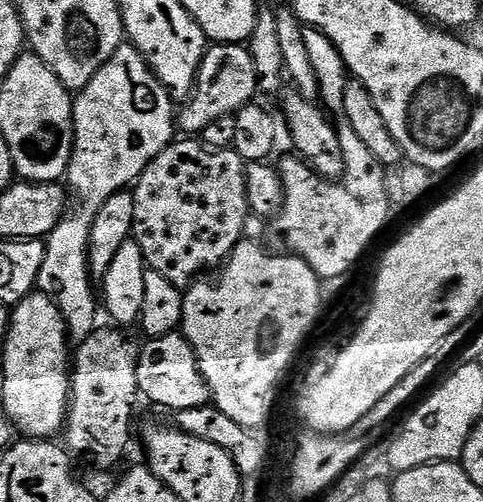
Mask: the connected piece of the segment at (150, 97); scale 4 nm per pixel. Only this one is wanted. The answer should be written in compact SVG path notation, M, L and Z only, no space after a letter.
M124 43L120 45L119 50L112 55L105 63L105 67L101 67L101 71L97 71L97 75L93 75L93 79L89 79L89 83L84 89L78 90L77 96L73 101L73 127L75 128L75 138L73 139L73 147L71 148L71 162L65 174L66 184L69 186L70 192L73 194L74 204L68 208L64 213L63 218L60 219L53 227L53 231L47 234L45 238L45 248L43 251L43 262L41 263L41 271L39 272L39 279L37 282L38 292L43 293L46 297L51 297L57 303L57 307L61 311L61 315L67 324L67 335L72 342L78 343L94 333L97 328L95 322L95 301L97 305L97 289L93 284L91 276L91 268L87 262L87 252L89 251L89 231L93 227L93 219L97 215L97 211L105 203L105 199L109 199L114 193L126 190L128 187L134 186L135 182L139 180L139 176L145 171L145 167L149 167L149 163L153 159L157 159L157 155L161 155L161 151L165 151L165 147L170 145L177 137L177 105L171 100L170 95L167 94L167 88L155 78L155 73L147 66L147 60L138 53L134 45Z

